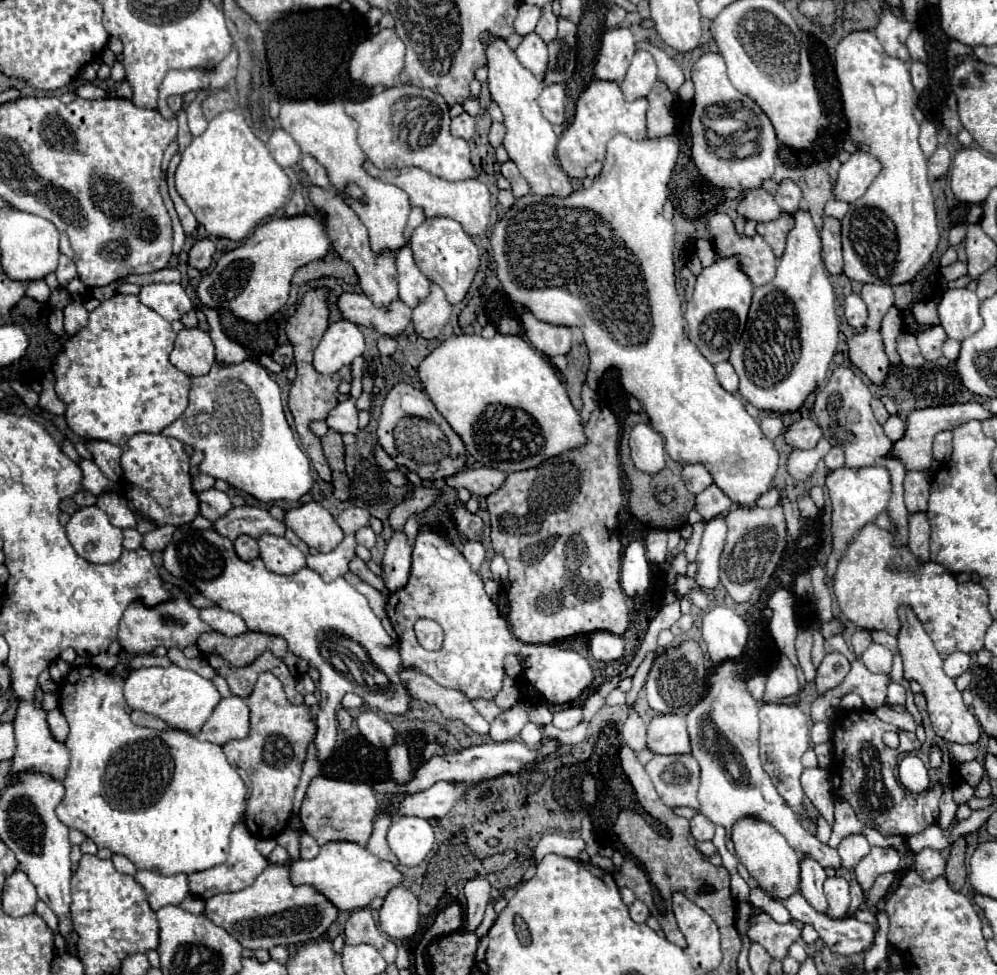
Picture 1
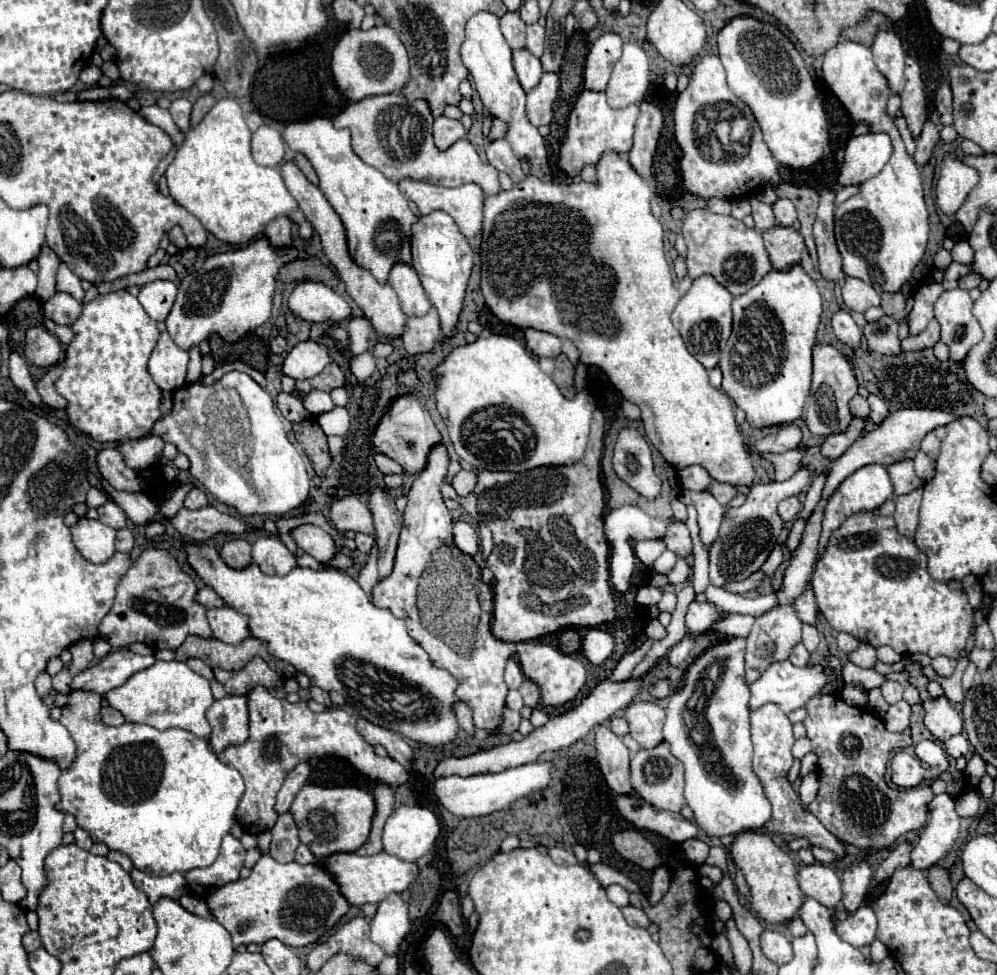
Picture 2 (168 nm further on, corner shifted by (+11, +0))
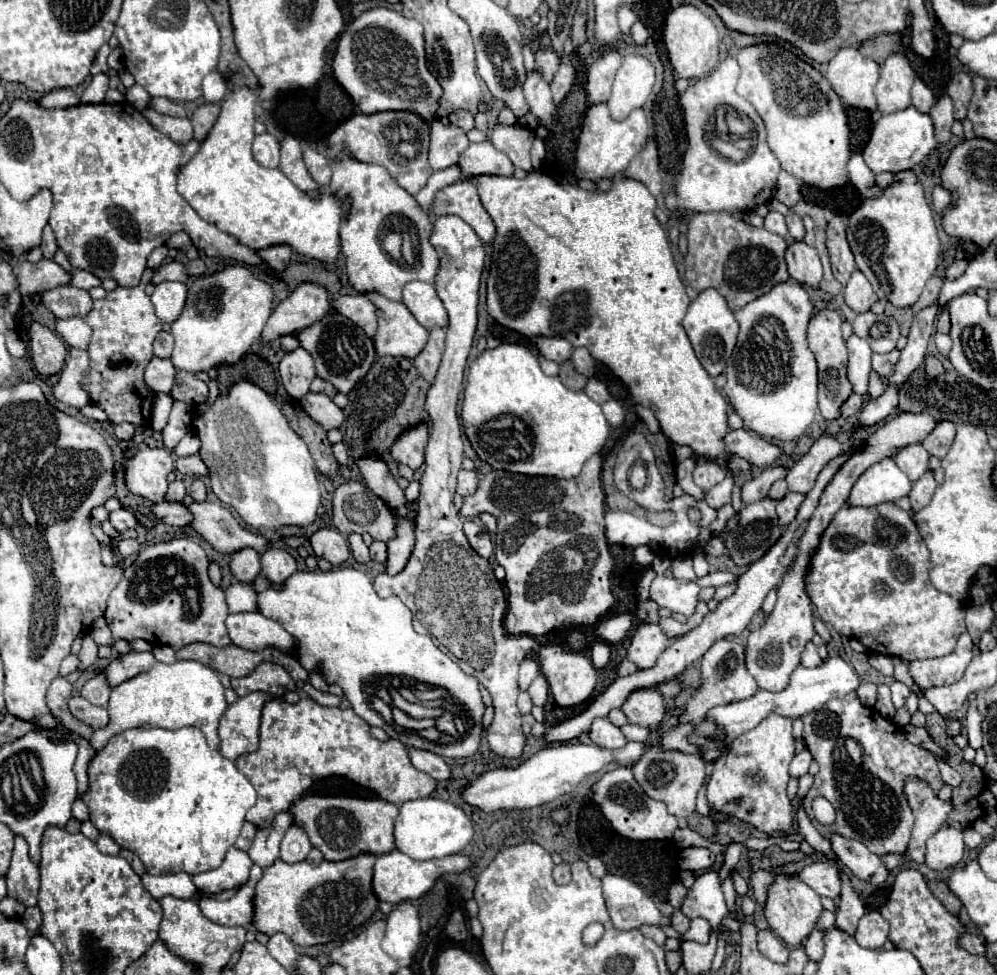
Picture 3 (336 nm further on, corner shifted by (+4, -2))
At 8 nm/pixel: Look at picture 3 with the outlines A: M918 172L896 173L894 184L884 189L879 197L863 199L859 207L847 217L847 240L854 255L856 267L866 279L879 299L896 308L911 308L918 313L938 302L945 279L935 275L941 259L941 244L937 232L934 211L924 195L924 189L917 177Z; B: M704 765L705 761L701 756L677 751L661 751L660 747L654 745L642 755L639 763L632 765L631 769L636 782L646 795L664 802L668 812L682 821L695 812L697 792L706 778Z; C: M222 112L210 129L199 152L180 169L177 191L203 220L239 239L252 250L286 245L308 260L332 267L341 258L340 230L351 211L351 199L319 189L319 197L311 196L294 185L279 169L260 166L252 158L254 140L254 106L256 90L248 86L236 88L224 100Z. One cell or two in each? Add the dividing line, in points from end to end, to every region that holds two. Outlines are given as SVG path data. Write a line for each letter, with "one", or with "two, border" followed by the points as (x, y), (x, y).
A: two, border (934, 274), (924, 285), (919, 298), (911, 307)
B: one
C: one

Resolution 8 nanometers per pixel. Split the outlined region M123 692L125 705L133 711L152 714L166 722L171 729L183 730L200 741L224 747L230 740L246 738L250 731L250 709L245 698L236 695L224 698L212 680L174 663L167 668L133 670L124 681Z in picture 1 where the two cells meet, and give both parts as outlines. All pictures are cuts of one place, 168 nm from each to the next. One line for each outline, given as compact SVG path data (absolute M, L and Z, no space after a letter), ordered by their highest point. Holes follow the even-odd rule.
M174 663L167 668L147 667L133 670L124 681L123 692L125 705L133 711L152 714L166 722L171 729L183 730L192 735L200 733L200 729L223 698L212 680Z
M222 698L195 738L224 747L230 740L243 739L250 731L250 709L245 698Z

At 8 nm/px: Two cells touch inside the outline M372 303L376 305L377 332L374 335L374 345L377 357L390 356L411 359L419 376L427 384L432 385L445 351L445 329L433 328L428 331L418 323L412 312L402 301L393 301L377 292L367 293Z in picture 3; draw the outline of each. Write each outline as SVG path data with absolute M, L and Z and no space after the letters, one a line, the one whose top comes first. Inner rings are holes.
M377 292L367 293L372 303L376 305L377 332L374 335L374 345L377 357L390 356L406 359L416 358L426 346L430 332L418 323L412 312L402 301L393 301Z
M433 328L429 340L416 358L411 359L419 376L432 385L445 351L445 329Z

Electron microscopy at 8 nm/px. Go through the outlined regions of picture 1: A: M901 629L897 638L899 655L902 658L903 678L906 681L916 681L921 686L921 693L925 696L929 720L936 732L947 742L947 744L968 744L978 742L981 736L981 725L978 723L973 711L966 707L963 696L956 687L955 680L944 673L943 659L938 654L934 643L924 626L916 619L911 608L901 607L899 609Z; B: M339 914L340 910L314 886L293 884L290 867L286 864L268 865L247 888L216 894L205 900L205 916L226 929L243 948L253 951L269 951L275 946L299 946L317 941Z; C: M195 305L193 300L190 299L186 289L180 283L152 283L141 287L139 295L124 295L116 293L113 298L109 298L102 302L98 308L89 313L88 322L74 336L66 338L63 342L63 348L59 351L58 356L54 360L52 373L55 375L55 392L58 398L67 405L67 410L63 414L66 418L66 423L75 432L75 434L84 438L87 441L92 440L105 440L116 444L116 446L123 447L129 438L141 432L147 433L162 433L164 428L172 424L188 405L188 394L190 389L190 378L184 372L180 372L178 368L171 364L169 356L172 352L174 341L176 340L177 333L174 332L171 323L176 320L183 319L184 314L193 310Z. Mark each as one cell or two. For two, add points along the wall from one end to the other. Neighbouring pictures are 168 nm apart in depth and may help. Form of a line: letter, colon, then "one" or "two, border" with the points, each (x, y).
A: one
B: one
C: two, border (138, 295), (137, 297), (144, 304), (157, 311), (170, 323)

